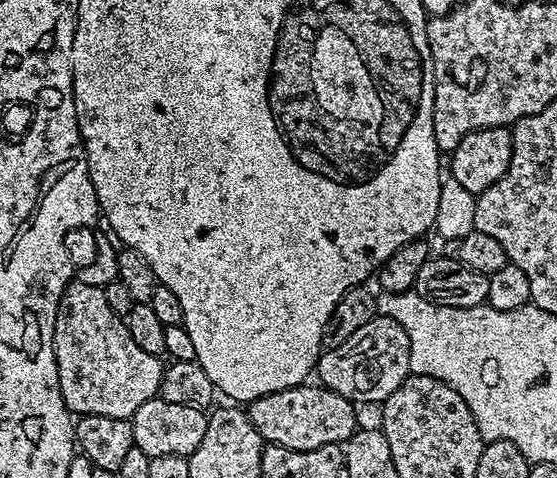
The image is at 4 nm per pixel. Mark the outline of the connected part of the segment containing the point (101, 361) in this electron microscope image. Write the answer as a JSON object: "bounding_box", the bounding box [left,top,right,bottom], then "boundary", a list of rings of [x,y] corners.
{"bounding_box":[53,280,162,419],"boundary":[[[76,280],[69,283],[57,305],[53,347],[59,372],[59,388],[63,392],[65,407],[74,415],[98,414],[132,419],[134,412],[143,404],[147,404],[147,400],[158,397],[161,388],[162,359],[143,352],[143,348],[139,348],[139,344],[131,340],[131,332],[127,332],[125,320],[111,312],[102,287],[83,284]]]}

